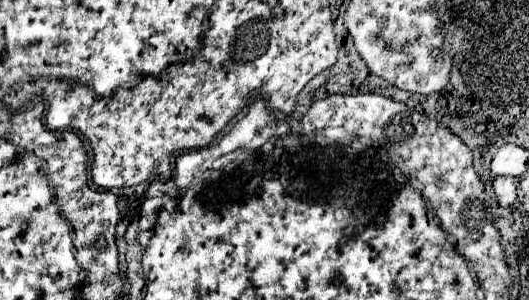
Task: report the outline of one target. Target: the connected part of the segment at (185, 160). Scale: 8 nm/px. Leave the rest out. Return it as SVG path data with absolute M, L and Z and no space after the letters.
M191 151L176 158L173 179L179 190L185 189L201 170L201 151Z

